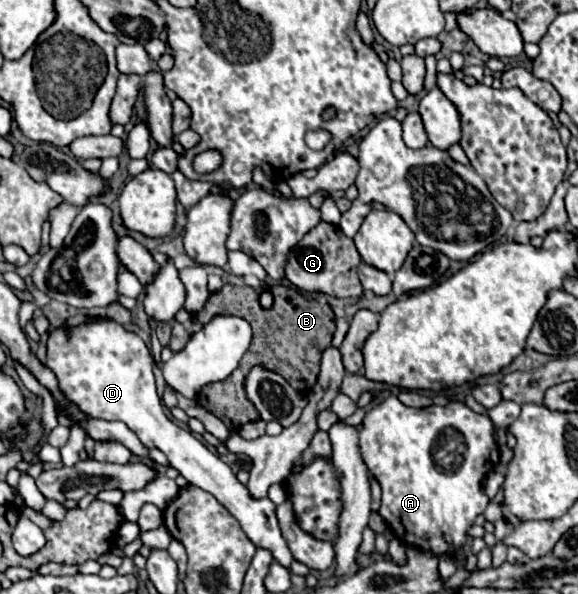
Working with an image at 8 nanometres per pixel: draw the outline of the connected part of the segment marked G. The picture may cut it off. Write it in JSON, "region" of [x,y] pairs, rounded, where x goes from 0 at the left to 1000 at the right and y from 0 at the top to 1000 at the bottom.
{"region":[[[554,372],[540,389],[526,396],[526,402],[498,426],[498,439],[491,449],[495,470],[529,493],[567,493],[578,500],[623,500],[630,493],[616,449],[623,443],[623,426],[609,402],[602,402],[588,382]]]}

